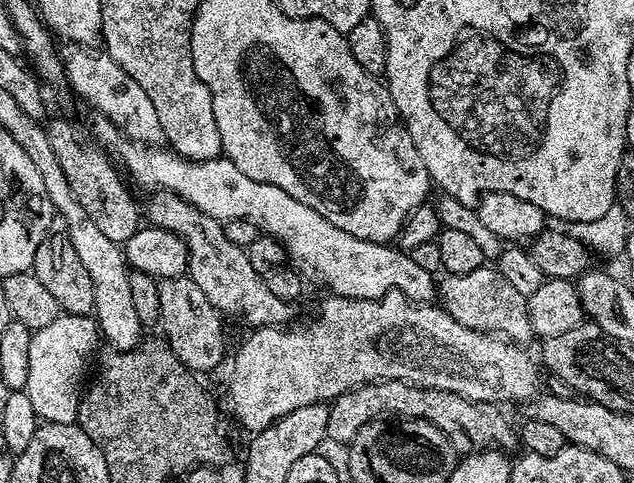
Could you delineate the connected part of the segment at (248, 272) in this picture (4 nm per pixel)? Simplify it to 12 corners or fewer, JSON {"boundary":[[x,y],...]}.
{"boundary":[[167,191],[148,223],[186,240],[187,276],[251,328],[292,321],[222,223]]}

